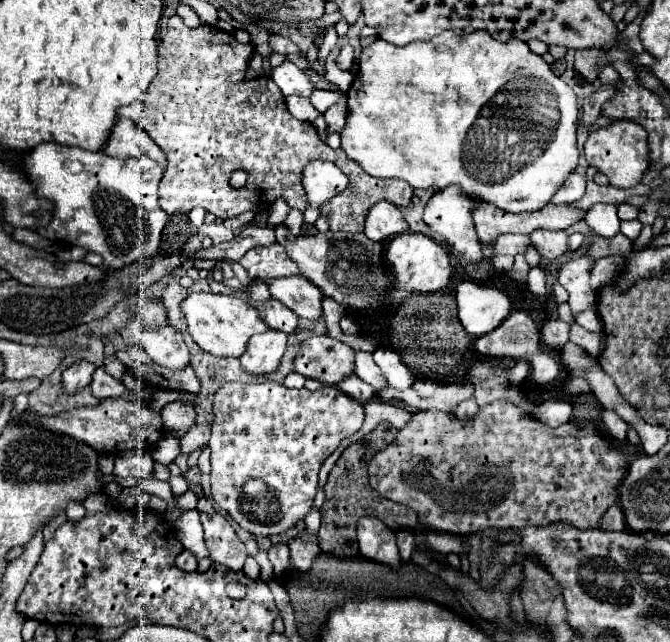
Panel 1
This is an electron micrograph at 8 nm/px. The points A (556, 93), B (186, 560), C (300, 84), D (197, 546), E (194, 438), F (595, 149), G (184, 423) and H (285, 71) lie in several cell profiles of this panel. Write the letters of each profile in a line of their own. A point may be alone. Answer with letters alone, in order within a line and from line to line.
A
B
C H
D
E
F
G

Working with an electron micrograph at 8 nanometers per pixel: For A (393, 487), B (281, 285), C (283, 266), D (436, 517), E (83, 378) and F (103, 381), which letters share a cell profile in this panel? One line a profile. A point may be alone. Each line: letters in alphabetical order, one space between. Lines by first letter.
A D
B
C
E
F

